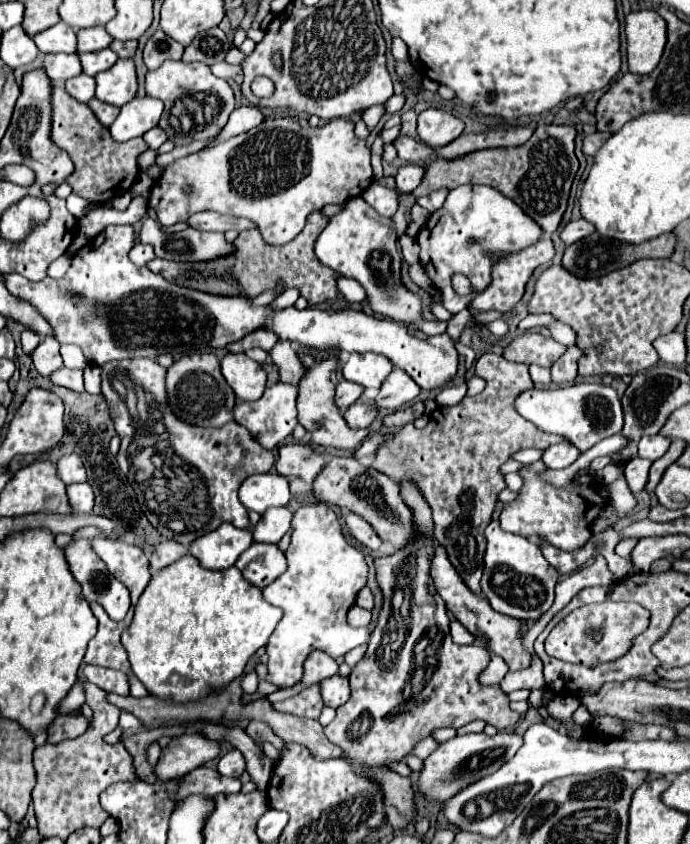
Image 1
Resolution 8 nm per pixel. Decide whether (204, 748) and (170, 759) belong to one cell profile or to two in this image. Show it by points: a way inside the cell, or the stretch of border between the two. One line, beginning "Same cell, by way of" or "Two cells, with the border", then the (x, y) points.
Same cell, by way of (183, 763)

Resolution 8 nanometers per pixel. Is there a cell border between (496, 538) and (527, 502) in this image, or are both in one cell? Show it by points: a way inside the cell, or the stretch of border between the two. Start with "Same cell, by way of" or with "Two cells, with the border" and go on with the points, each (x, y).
Two cells, with the border (498, 521), (500, 522), (502, 530), (510, 532), (511, 534), (518, 534), (519, 536), (524, 536), (524, 538), (531, 539)

